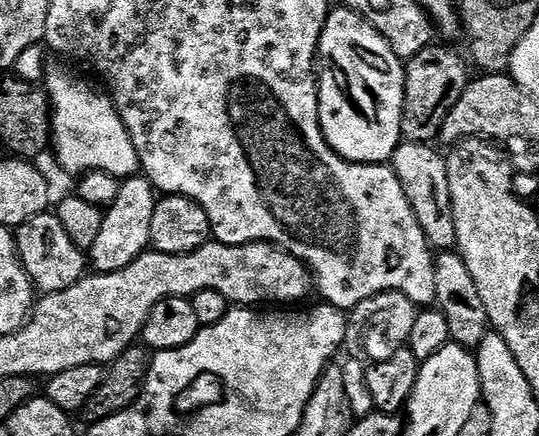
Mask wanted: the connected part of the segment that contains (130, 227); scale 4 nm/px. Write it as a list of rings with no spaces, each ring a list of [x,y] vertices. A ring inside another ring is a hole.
[[[134,174],[121,180],[119,198],[115,198],[115,202],[104,209],[103,226],[99,230],[98,236],[95,237],[95,246],[87,249],[87,260],[94,273],[123,270],[123,266],[131,266],[131,262],[135,262],[135,258],[139,258],[147,251],[150,247],[149,239],[151,238],[151,214],[155,214],[158,199],[159,196],[153,184],[145,179],[144,175]]]

